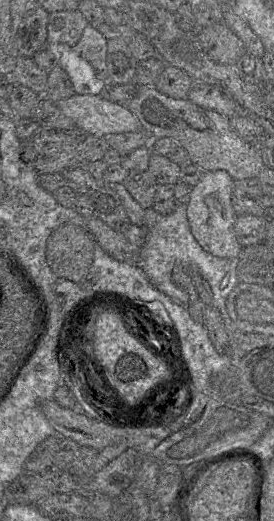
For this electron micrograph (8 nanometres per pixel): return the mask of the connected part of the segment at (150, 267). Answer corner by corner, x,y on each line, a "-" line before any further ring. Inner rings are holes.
178,204
169,215
161,215
153,207
144,209
144,227
147,230
147,240
140,249
139,265
152,284
166,296
185,306
191,316
203,324
206,305
198,296
197,285
192,282
193,267
196,267
208,282
212,294
221,295
224,309
229,293
240,282
237,275
238,258
220,258
200,246
190,230
187,204

